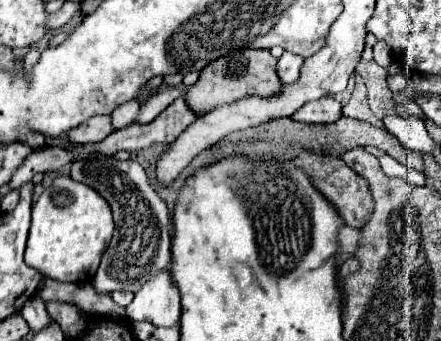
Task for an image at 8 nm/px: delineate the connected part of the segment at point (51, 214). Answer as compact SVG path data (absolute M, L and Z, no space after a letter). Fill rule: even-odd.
M57 177L53 185L47 187L33 203L25 263L49 279L65 283L91 281L99 267L101 255L109 245L113 229L113 215L101 195L71 177Z

